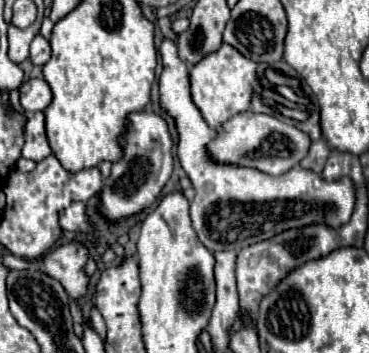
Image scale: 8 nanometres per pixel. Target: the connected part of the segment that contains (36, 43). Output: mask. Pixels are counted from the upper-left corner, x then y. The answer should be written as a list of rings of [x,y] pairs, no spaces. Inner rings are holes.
[[[37,35],[31,43],[31,53],[29,53],[29,59],[33,65],[45,65],[51,57],[51,47],[49,47],[49,41],[43,39],[41,35]]]

